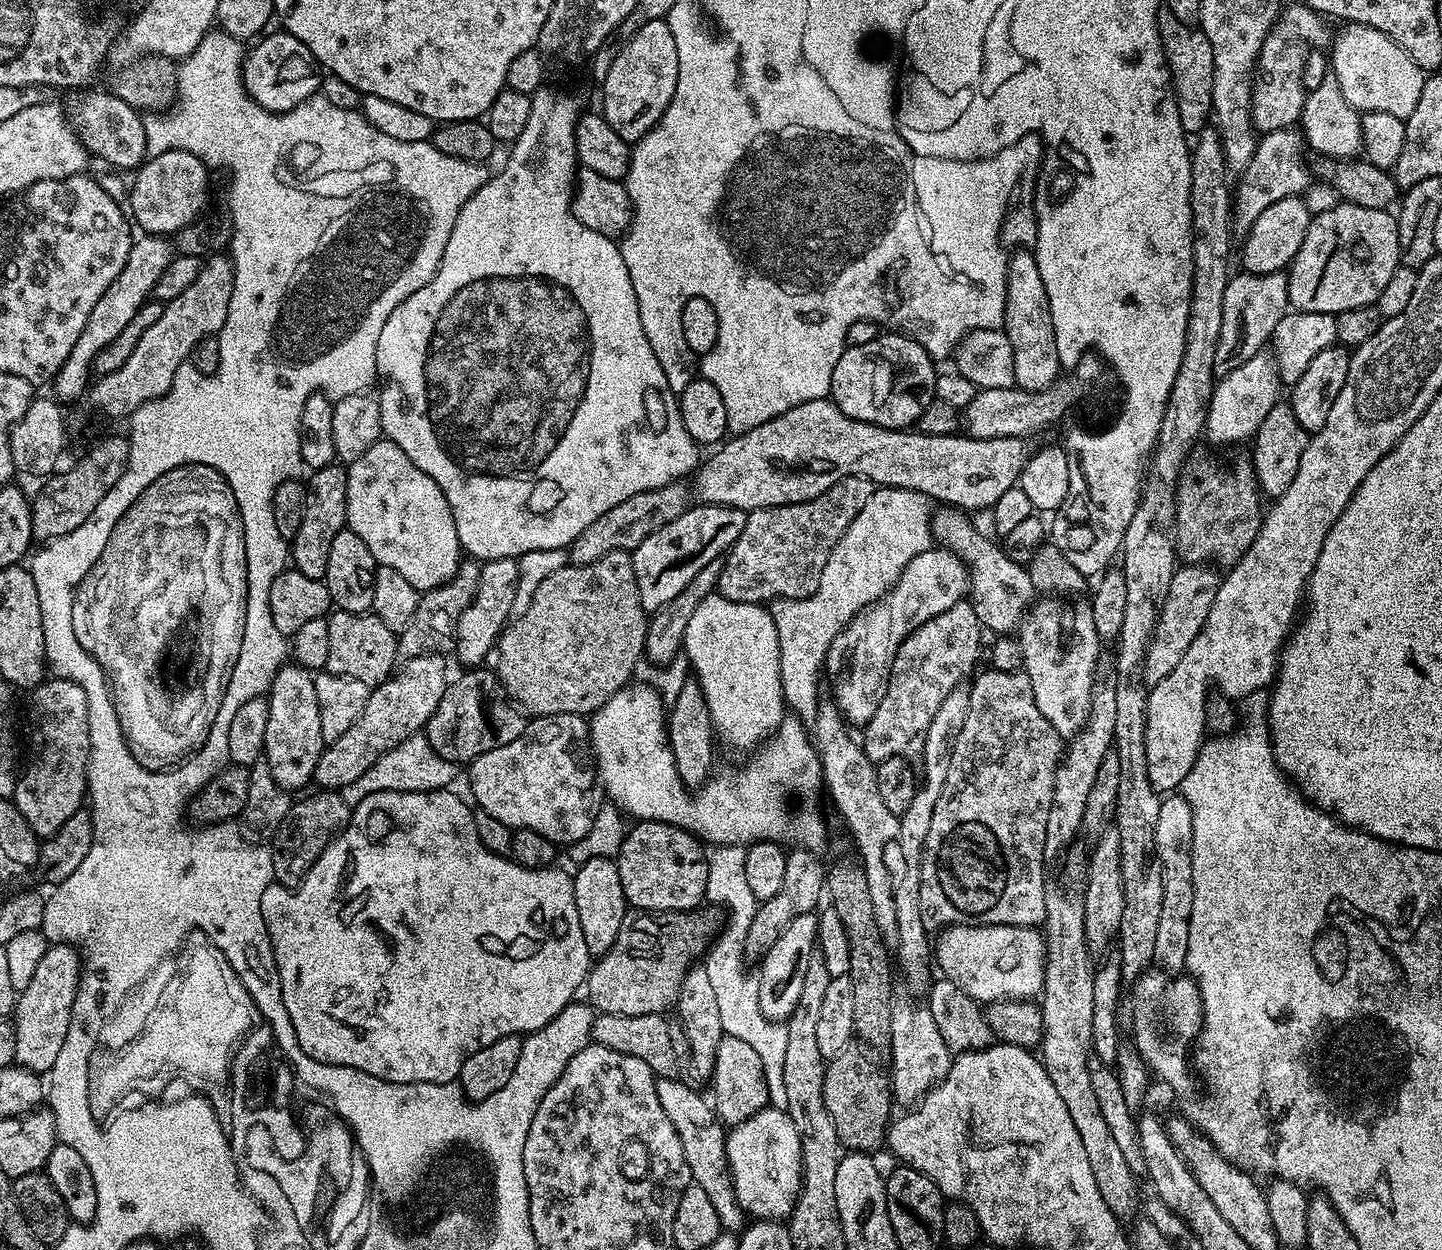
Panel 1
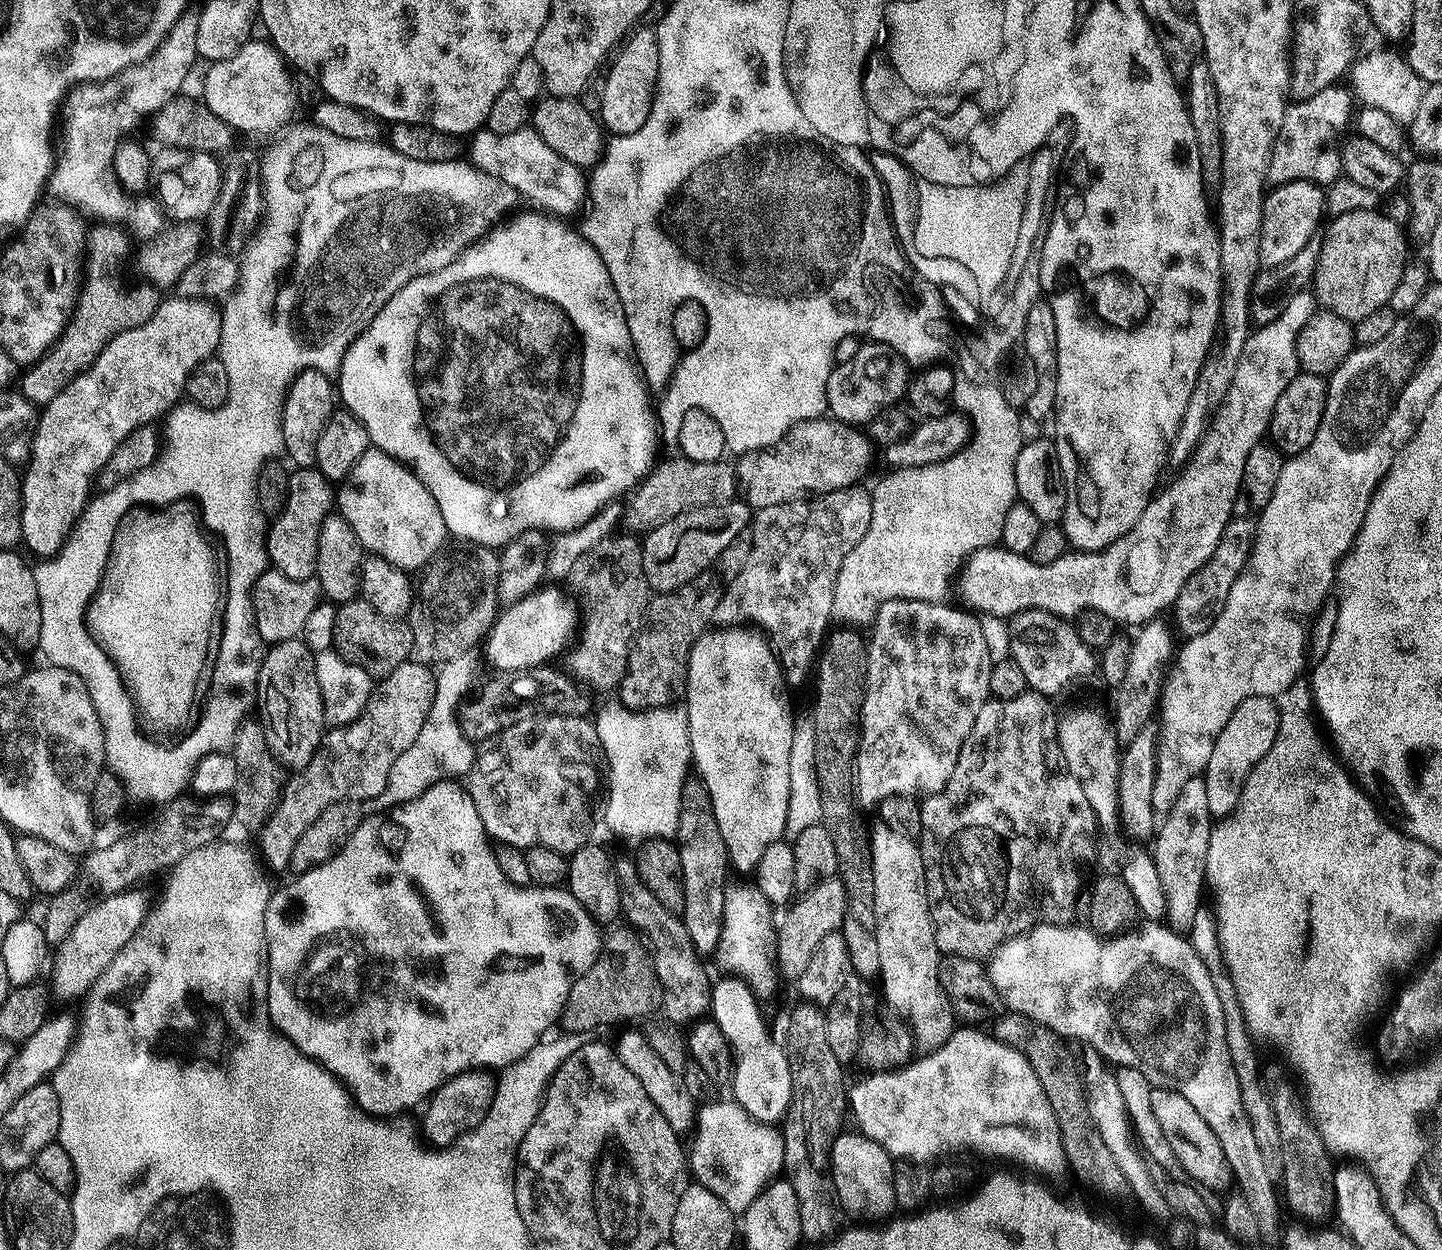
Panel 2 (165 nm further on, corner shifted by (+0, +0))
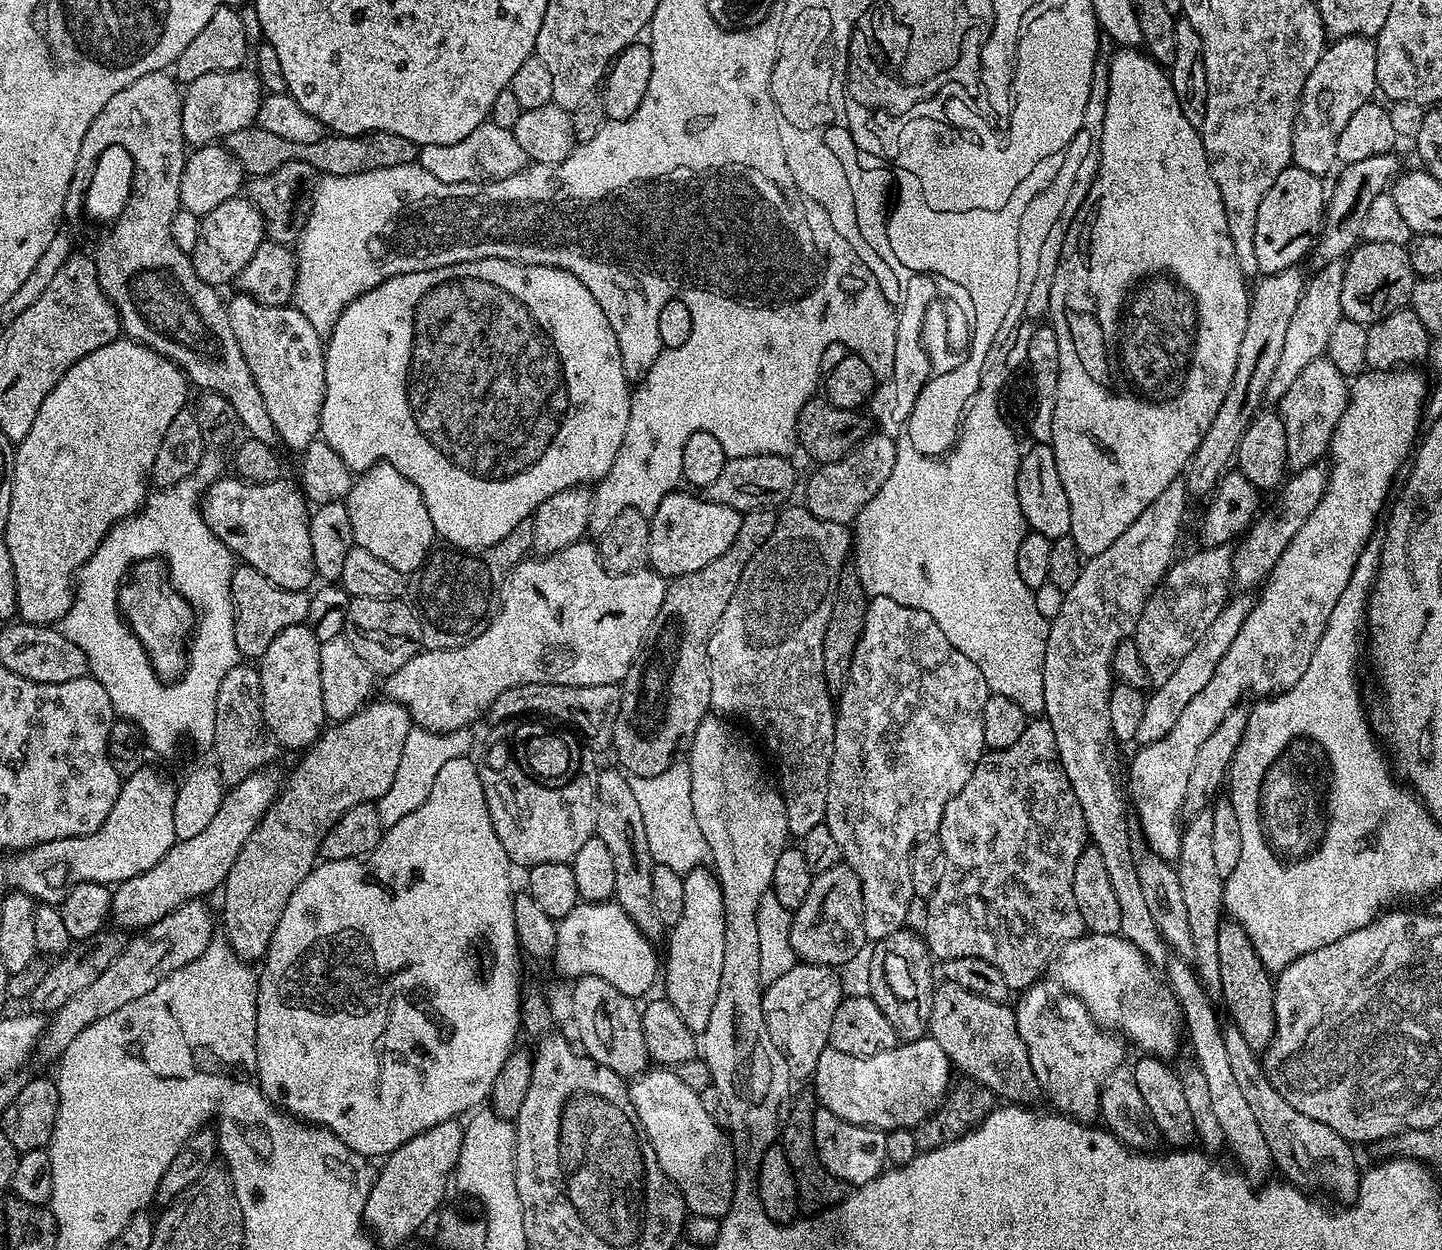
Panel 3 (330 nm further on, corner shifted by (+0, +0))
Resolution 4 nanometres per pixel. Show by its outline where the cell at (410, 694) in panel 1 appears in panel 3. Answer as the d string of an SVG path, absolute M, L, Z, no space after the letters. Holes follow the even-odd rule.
M387 698L379 699L373 699L371 702L365 704L363 708L359 708L350 718L339 721L335 726L325 727L321 731L320 739L303 753L303 756L305 755L304 761L289 776L286 776L280 789L280 795L269 806L268 813L260 819L260 824L254 830L254 834L250 834L250 838L246 838L246 846L242 846L242 851L238 853L238 858L234 861L234 866L230 866L230 874L222 885L222 893L224 892L225 932L223 935L226 937L226 943L234 949L240 959L256 962L266 955L270 946L270 938L276 929L278 918L282 918L282 910L286 910L286 902L290 902L290 894L294 894L294 890L298 890L301 882L312 872L320 856L320 843L322 842L322 838L326 838L330 826L334 826L334 822L338 822L338 818L342 818L342 814L346 814L346 810L350 810L350 806L371 804L380 800L382 794L386 794L386 790L390 790L390 786L394 782L394 774L398 774L398 761L402 759L402 746L406 746L406 734L410 734L410 730L414 727L414 721L412 715L398 702Z

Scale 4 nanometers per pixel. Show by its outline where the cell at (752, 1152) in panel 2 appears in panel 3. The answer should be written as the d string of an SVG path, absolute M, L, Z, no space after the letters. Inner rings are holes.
M656 1066L635 1077L631 1081L628 1093L632 1099L634 1110L646 1130L646 1138L650 1142L650 1146L654 1146L654 1154L658 1158L662 1170L680 1192L685 1209L693 1216L727 1217L736 1181L734 1148L732 1152L731 1146L728 1145L729 1137L726 1135L725 1129L723 1127L720 1129L716 1125L717 1121L714 1117L706 1114L706 1106L702 1106L699 1092L690 1090L690 1086L686 1086L686 1082L682 1082L682 1078L678 1078L675 1071L664 1066Z

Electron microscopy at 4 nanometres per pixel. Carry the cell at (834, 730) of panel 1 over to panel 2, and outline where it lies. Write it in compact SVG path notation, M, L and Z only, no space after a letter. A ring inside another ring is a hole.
M878 824L870 834L868 853L874 878L878 982L882 984L884 998L891 1010L906 1016L912 1026L918 1052L927 1054L944 1045L952 1035L954 1012L939 984L942 953L933 934L919 845L900 831Z

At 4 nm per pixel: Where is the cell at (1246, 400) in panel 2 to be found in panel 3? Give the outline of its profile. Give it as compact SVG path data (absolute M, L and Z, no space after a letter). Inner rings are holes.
M1335 260L1330 262L1326 267L1319 269L1315 273L1316 277L1309 279L1304 286L1304 293L1298 302L1298 310L1294 310L1294 318L1290 318L1290 326L1286 329L1286 342L1282 345L1282 356L1278 358L1278 366L1274 366L1274 374L1270 374L1270 382L1266 389L1267 399L1272 402L1279 402L1284 397L1286 390L1294 383L1294 378L1310 366L1310 362L1321 359L1327 353L1328 343L1330 342L1330 333L1333 332L1334 326L1343 317L1342 310L1342 278L1344 277L1344 260Z

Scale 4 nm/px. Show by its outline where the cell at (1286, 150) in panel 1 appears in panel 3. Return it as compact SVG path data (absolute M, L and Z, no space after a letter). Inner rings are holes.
M1342 36L1333 39L1318 58L1318 66L1310 70L1304 83L1304 92L1300 95L1300 102L1296 110L1296 121L1292 123L1292 164L1306 170L1310 174L1321 178L1327 177L1332 167L1337 167L1338 137L1341 136L1346 122L1354 115L1358 106L1369 103L1372 95L1377 95L1376 87L1376 42L1366 36Z

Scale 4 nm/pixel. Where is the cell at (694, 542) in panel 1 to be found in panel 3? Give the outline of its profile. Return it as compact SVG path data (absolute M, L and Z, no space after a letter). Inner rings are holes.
M688 490L669 492L650 517L650 546L648 564L651 571L659 572L665 578L675 578L702 570L706 562L714 562L718 554L730 550L730 542L738 535L741 513L730 506L715 504L707 498L699 500Z

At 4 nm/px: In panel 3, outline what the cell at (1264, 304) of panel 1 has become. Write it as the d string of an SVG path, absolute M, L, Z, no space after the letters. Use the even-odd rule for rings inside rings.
M1392 152L1378 154L1374 158L1362 158L1362 162L1346 164L1339 169L1340 177L1337 178L1333 188L1331 185L1326 196L1324 223L1320 235L1317 236L1310 253L1313 269L1322 269L1330 262L1347 257L1348 253L1356 247L1360 240L1362 218L1366 218L1366 210L1370 210L1370 202L1374 202L1376 196L1385 195L1392 181L1400 175L1401 171L1400 160Z

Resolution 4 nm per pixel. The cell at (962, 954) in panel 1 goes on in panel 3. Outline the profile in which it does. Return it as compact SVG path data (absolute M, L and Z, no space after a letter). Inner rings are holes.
M1085 934L1070 940L1056 953L1050 968L1056 975L1055 983L1068 995L1077 996L1101 1029L1119 1034L1125 1041L1133 1040L1141 1053L1171 1061L1180 1048L1182 1011L1179 1001L1165 987L1161 977L1160 980L1156 977L1155 971L1157 969L1140 953L1138 946L1119 934Z

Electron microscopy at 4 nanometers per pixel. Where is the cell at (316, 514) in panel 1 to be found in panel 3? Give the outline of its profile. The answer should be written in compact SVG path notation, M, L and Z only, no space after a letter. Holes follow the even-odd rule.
M239 478L224 479L216 479L202 497L204 521L210 526L213 534L232 551L233 556L261 572L266 578L270 578L270 582L286 590L303 592L311 589L312 580L317 579L317 574L310 550L310 526L308 525L310 504L303 491L295 483L292 485L287 478L281 478L269 484L249 484L248 481Z

